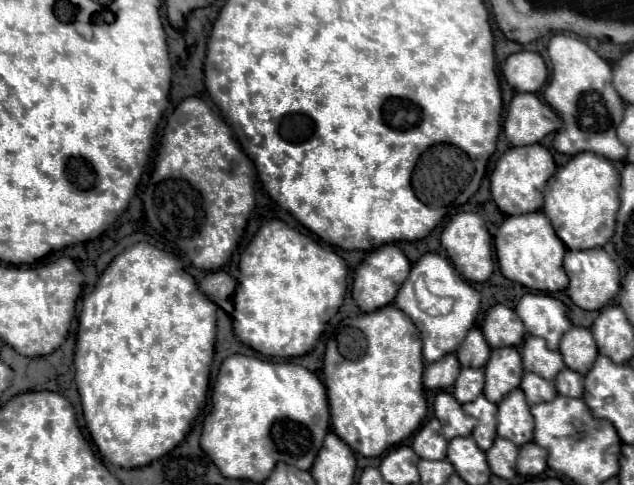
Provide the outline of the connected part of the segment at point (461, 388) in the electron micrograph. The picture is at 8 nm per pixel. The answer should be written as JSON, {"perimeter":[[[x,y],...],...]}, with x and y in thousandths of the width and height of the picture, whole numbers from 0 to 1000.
{"perimeter":[[[730,757],[724,781],[715,794],[715,814],[724,831],[740,831],[762,810],[762,761]]]}

